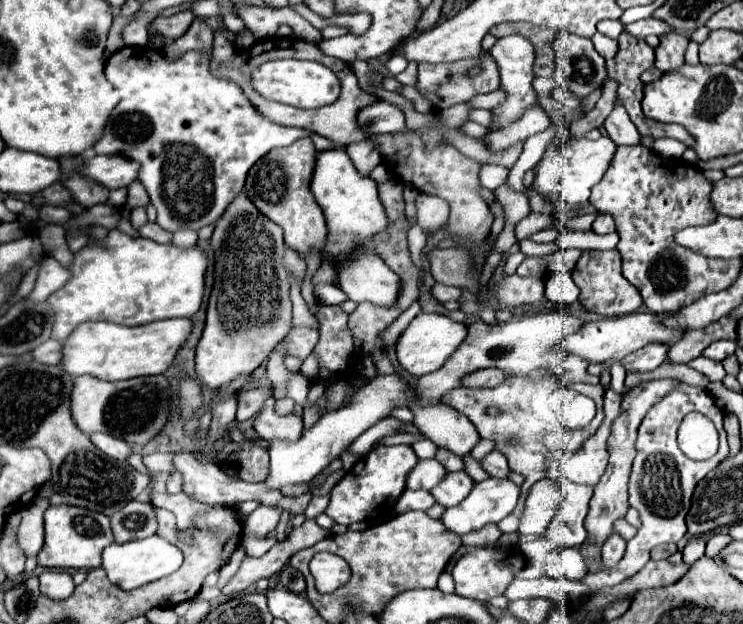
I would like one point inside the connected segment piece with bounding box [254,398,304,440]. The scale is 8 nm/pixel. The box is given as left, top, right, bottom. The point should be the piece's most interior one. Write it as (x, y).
(269, 426)

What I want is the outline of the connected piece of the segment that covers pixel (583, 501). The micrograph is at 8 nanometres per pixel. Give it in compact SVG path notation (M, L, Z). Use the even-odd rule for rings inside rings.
M564 482L562 488L564 488L564 502L558 510L558 516L548 526L546 534L550 540L558 538L560 546L568 544L578 548L586 538L584 518L588 512L588 502L592 498L594 486Z

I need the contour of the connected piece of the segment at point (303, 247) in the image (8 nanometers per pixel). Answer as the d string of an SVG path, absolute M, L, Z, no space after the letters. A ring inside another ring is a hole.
M302 138L290 146L270 150L250 168L244 186L248 198L256 204L262 214L266 214L284 230L284 242L294 248L300 256L304 256L310 248L316 248L320 252L326 240L326 222L320 206L316 204L316 198L310 192L316 156L318 152L310 138Z

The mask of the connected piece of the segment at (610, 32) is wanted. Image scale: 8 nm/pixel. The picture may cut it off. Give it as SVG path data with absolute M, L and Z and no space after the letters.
M606 18L606 20L598 22L598 32L602 32L604 36L610 36L610 38L618 38L618 34L622 32L622 24L620 24L620 20Z

